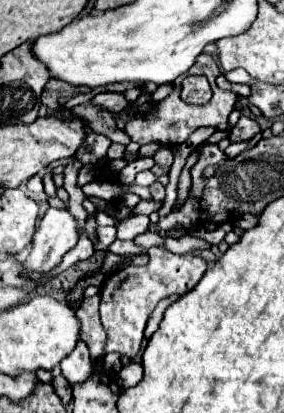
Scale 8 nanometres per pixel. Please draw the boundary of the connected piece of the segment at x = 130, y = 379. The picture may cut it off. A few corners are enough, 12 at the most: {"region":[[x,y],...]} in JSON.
{"region":[[139,363],[125,365],[119,371],[123,387],[137,385],[143,377]]}

